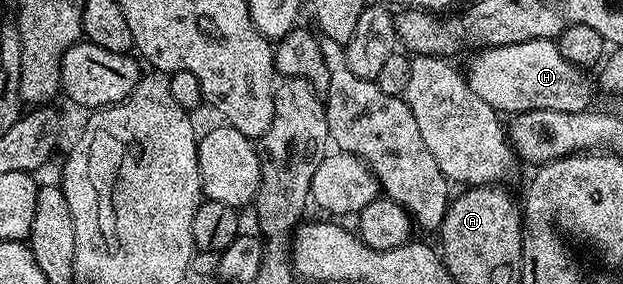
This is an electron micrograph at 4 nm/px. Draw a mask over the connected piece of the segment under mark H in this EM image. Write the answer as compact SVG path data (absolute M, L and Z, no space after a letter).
M555 39L531 40L497 48L481 48L466 67L470 90L496 113L515 114L534 110L586 112L593 107L589 73L562 58Z

